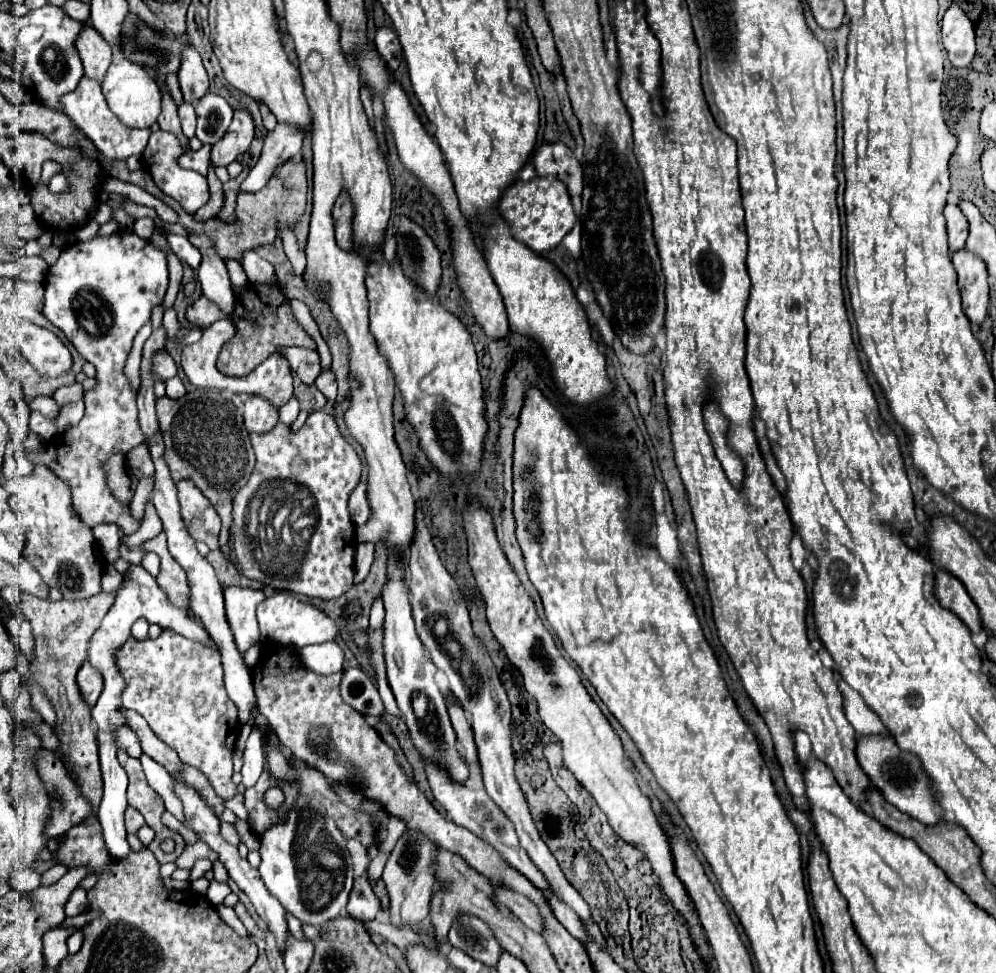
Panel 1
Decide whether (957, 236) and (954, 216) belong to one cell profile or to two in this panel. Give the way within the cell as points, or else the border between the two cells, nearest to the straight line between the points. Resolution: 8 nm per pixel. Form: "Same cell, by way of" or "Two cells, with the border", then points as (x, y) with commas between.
Same cell, by way of (953, 226)

